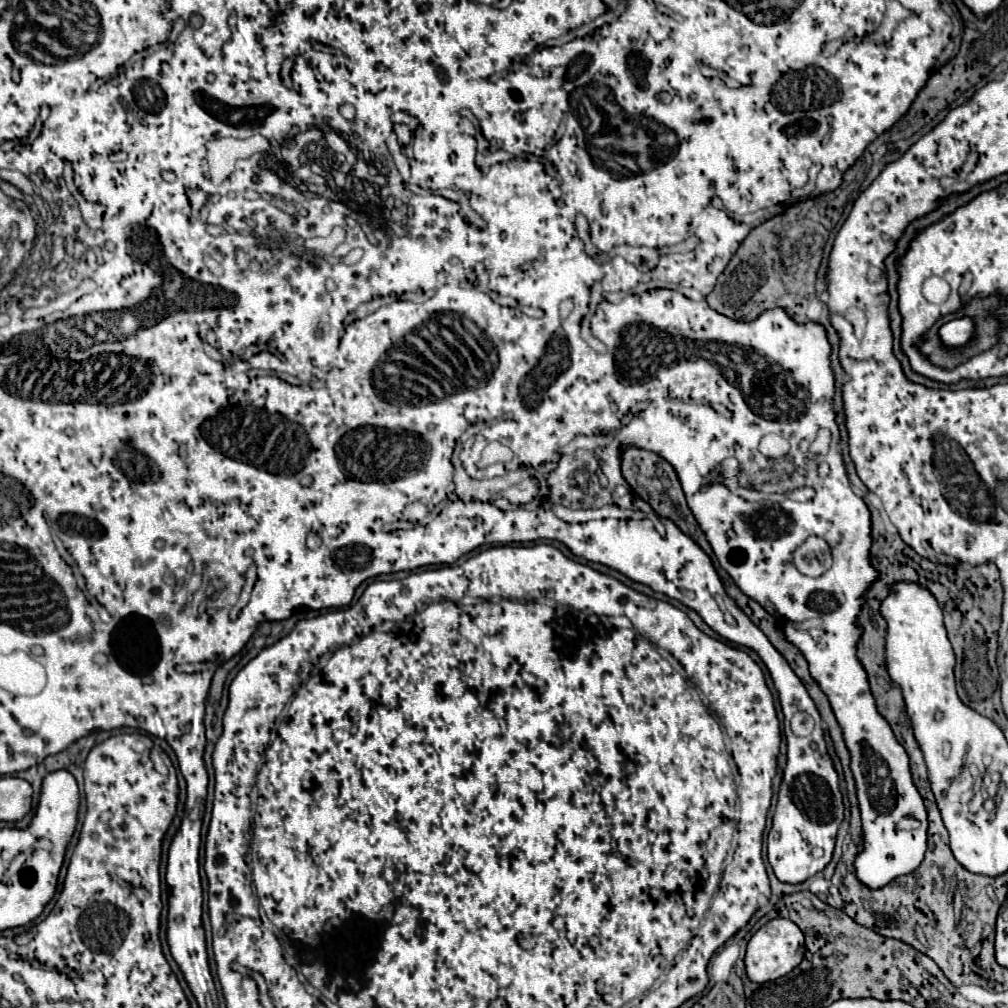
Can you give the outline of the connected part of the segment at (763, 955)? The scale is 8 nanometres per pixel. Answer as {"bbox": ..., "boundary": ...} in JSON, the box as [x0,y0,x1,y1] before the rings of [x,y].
{"bbox":[745,917,805,983],"boundary":[[[783,917],[771,919],[767,925],[763,925],[749,941],[747,945],[747,953],[745,953],[745,969],[747,969],[747,977],[753,983],[767,983],[767,981],[775,981],[787,973],[791,973],[805,955],[805,937],[801,933],[801,929]]]}

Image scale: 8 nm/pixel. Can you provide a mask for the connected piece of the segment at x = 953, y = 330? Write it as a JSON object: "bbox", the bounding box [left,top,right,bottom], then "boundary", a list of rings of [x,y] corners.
{"bbox":[939,317,973,347],"boundary":[[[969,317],[949,321],[941,327],[939,335],[941,335],[943,343],[949,345],[949,347],[963,347],[973,335],[973,323],[971,323]]]}

